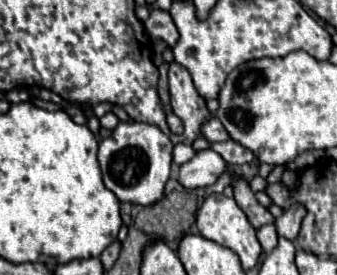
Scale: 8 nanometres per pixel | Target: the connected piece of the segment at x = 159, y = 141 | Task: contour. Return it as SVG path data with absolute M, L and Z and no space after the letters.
M120 122L98 148L104 184L118 196L120 202L142 206L158 202L164 194L164 184L170 178L172 148L170 138L158 126L146 122Z

